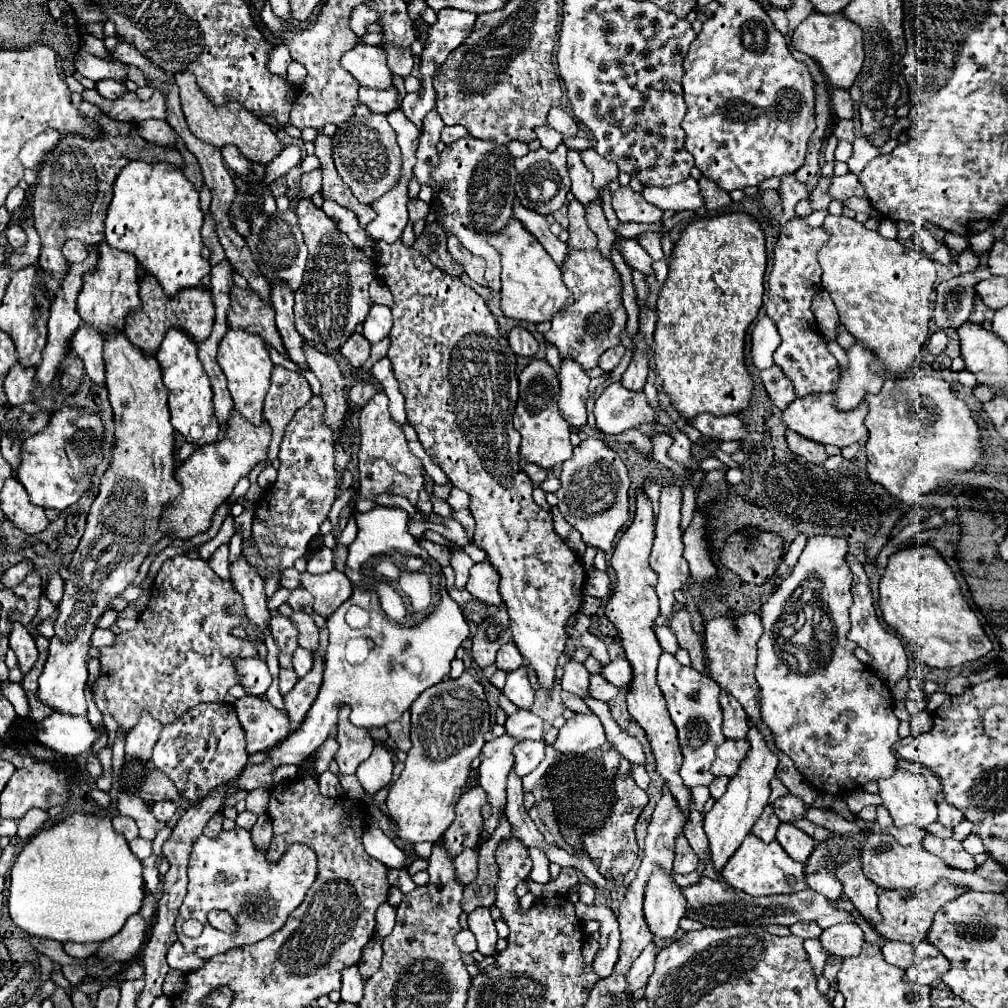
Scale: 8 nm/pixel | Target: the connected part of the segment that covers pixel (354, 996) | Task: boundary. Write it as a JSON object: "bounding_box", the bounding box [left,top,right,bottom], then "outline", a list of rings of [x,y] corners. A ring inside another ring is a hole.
{"bounding_box":[341,966,363,1004],"outline":[[[357,966],[345,968],[341,982],[343,982],[343,986],[341,986],[341,1000],[357,1004],[361,1000],[361,996],[363,996],[363,978],[361,978]]]}

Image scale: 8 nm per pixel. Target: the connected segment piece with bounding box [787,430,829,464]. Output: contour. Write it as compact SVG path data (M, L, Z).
M787 430L787 444L789 444L791 452L795 452L797 456L801 456L807 462L813 462L813 464L823 464L829 458L823 444L811 442L811 440L807 440L807 438L791 432L791 430Z

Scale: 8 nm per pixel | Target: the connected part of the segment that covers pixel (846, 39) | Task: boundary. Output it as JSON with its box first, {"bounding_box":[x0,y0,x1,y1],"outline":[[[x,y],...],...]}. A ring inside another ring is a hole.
{"bounding_box":[793,12,865,88],"outline":[[[811,12],[795,30],[793,34],[793,46],[813,58],[827,82],[835,88],[851,88],[855,82],[863,60],[865,60],[865,50],[863,50],[863,30],[859,24],[851,22],[843,12],[839,14],[821,14],[821,12]]]}

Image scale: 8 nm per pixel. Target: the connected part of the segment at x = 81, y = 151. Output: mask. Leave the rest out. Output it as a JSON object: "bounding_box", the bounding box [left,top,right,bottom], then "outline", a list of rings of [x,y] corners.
{"bounding_box":[33,94,183,296],"outline":[[[71,94],[71,102],[83,116],[91,118],[101,128],[103,136],[97,140],[83,136],[63,136],[59,144],[47,152],[47,158],[37,172],[37,184],[33,188],[33,220],[41,238],[39,268],[43,270],[45,286],[51,296],[57,294],[69,274],[69,264],[61,254],[65,240],[78,239],[87,246],[104,241],[105,216],[113,198],[113,180],[125,164],[131,160],[143,160],[171,162],[183,168],[183,156],[177,148],[147,142],[139,136],[137,124],[109,118],[97,106],[85,102],[81,94]]]}

